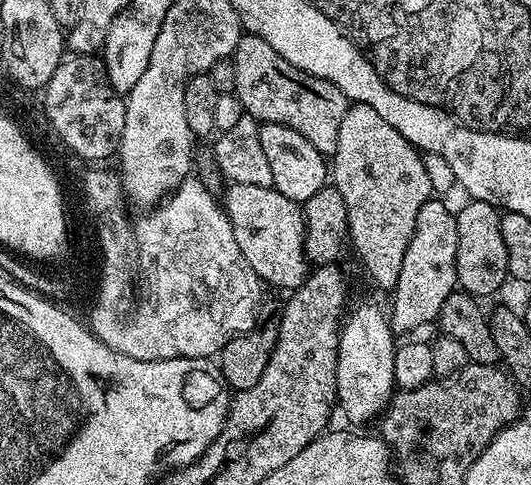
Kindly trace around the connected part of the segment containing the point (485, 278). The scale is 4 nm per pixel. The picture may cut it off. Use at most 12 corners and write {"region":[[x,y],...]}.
{"region":[[458,209],[459,288],[485,299],[509,280],[502,213]]}

